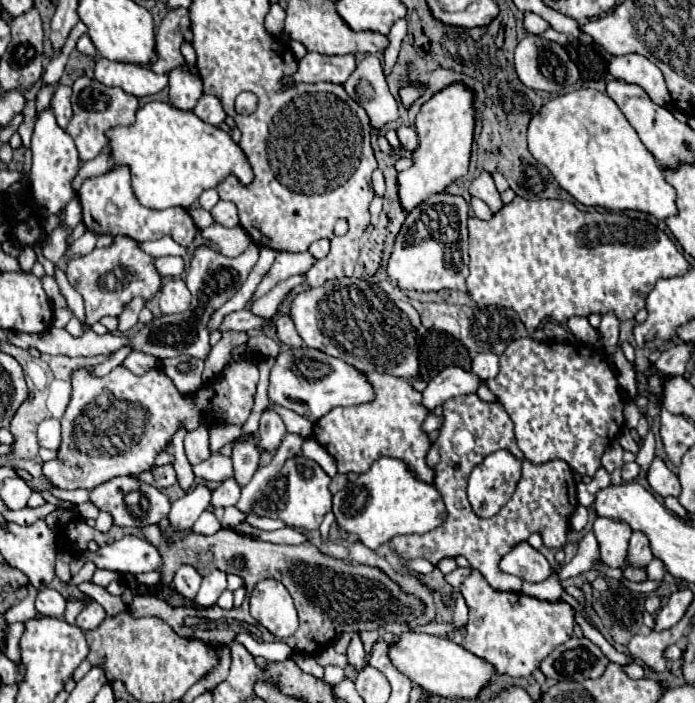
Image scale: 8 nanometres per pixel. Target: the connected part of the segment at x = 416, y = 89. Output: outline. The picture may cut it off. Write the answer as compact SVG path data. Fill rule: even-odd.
M406 84L406 86L400 90L400 98L402 98L404 106L406 106L406 108L410 108L410 106L412 106L412 102L414 102L422 92L424 92L424 88L422 88L420 84L418 84L418 86L408 86L408 84Z

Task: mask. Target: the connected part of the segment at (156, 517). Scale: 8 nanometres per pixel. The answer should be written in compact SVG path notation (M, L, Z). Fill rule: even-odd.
M132 476L112 478L110 482L106 482L102 486L96 486L94 490L90 490L90 500L100 510L110 512L116 526L126 526L126 528L148 526L148 524L160 522L170 512L170 500L158 488L154 488L154 486L146 484L146 482L140 482L140 480L132 478ZM132 498L134 498L134 504L132 504Z

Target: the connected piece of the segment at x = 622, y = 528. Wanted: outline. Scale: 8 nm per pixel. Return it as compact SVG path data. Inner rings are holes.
M596 518L592 530L600 544L600 554L602 554L602 558L608 558L606 564L610 568L620 568L624 572L624 578L628 578L630 582L648 580L646 568L630 566L626 562L628 542L632 536L632 528L626 522L614 520L614 518Z

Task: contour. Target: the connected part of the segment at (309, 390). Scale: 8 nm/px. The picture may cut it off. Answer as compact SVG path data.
M286 348L276 358L276 364L270 372L270 400L278 406L290 408L296 414L308 418L310 422L320 420L336 406L358 406L374 400L374 388L368 382L366 374L354 366L342 362L340 358L328 356L312 348Z

